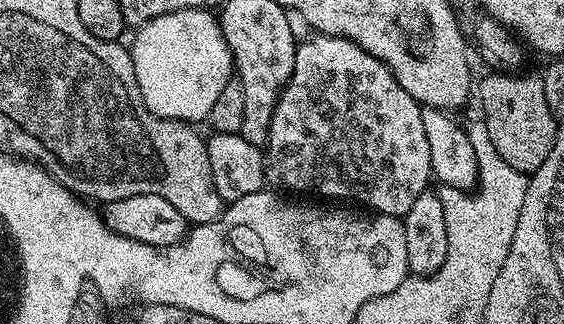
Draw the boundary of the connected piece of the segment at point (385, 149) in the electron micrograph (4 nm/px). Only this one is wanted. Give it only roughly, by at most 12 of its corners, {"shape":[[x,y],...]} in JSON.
{"shape":[[341,36],[296,46],[266,145],[289,193],[404,217],[416,103]]}

